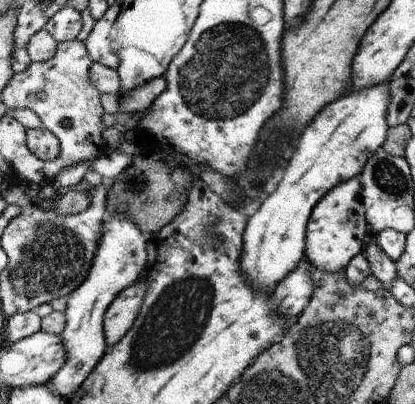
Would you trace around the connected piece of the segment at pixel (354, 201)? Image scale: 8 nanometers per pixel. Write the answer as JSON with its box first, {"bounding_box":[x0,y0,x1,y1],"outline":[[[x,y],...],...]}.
{"bounding_box":[305,177,370,274],"outline":[[[359,177],[351,178],[330,190],[313,210],[309,228],[306,230],[305,258],[316,269],[331,274],[341,272],[361,253],[365,236],[370,230],[365,203],[362,201],[362,190]]]}

